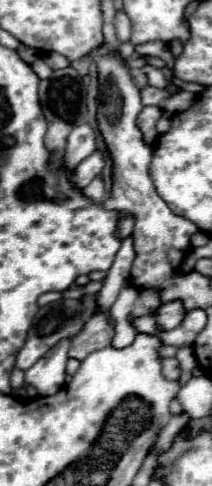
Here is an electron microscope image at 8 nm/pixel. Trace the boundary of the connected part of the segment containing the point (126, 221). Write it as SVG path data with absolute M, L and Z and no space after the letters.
M127 215L119 224L119 228L117 229L117 237L121 238L121 240L125 239L127 236L130 236L135 220L132 215Z

